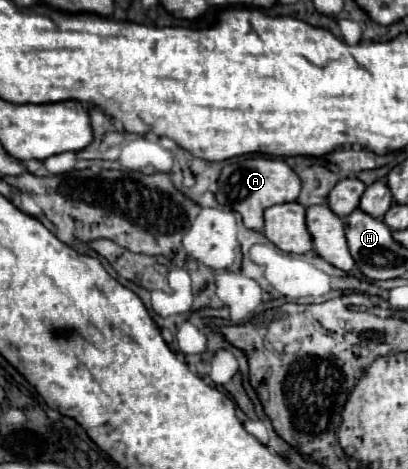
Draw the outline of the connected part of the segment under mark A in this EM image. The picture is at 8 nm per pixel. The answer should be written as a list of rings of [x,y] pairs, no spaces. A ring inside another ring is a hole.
[[[247,158],[233,164],[227,164],[217,180],[217,202],[239,212],[243,216],[243,224],[251,230],[263,230],[263,212],[269,206],[293,202],[301,192],[301,178],[293,172],[293,168],[283,160],[273,158]]]

